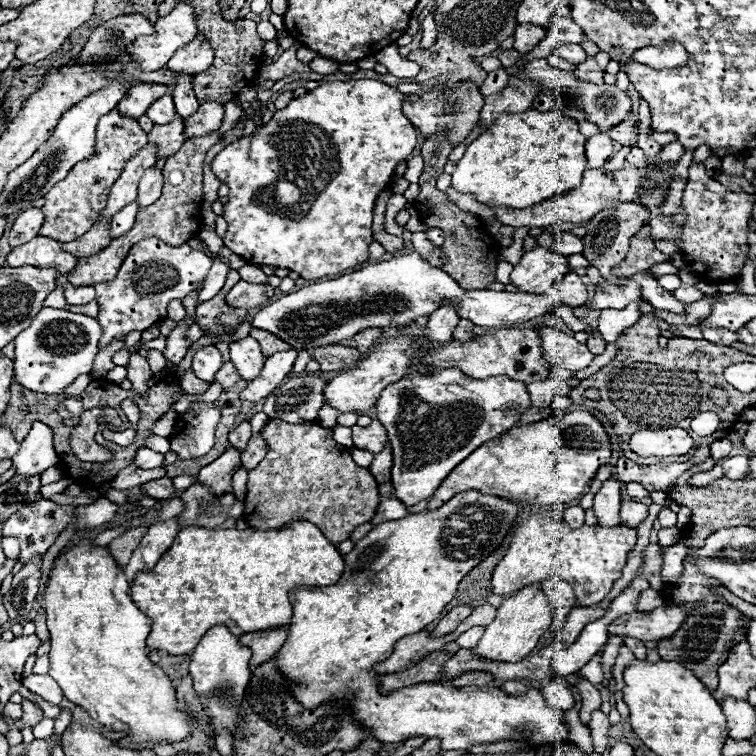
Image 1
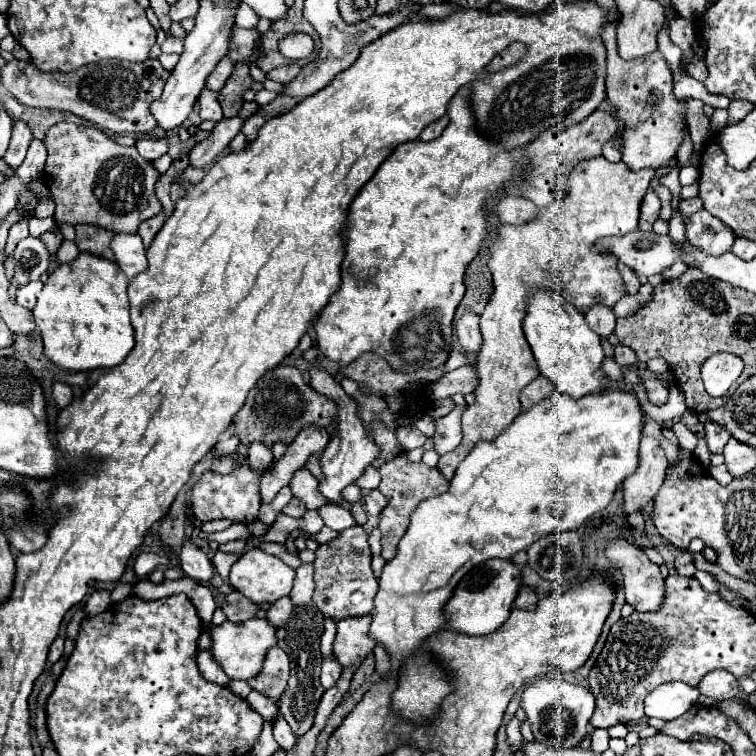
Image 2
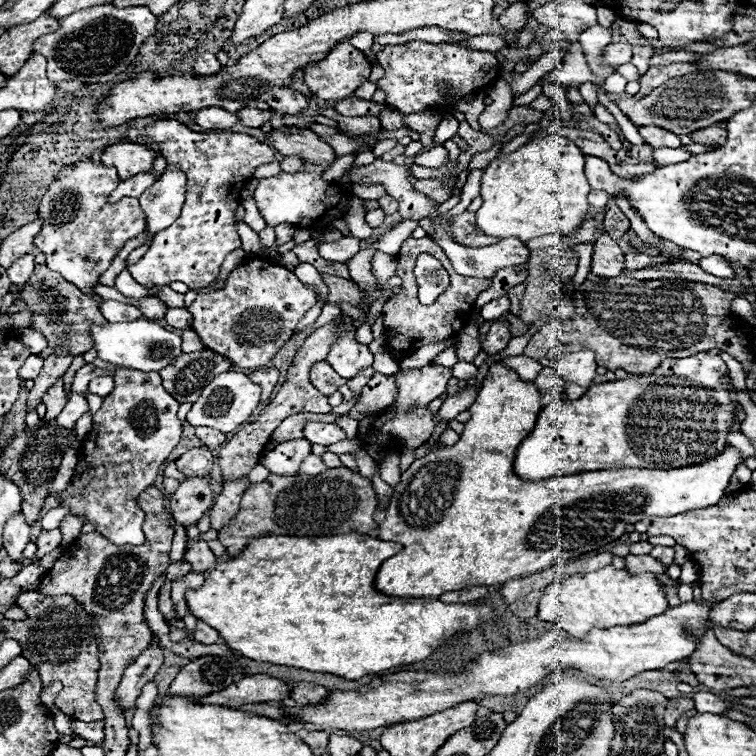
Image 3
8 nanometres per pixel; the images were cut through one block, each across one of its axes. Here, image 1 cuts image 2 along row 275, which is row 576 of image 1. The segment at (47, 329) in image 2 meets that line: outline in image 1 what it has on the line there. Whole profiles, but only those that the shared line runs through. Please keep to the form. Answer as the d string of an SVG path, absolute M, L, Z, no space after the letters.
M80 540L74 546L66 546L56 558L50 580L44 592L44 608L48 614L50 630L50 676L60 684L64 696L84 708L94 720L120 734L128 740L132 750L152 748L160 742L182 742L190 728L196 724L194 718L182 708L178 708L176 688L168 674L150 662L146 652L146 638L150 634L150 620L134 606L128 594L130 586L126 582L124 570L116 566L106 546L92 546L92 540Z

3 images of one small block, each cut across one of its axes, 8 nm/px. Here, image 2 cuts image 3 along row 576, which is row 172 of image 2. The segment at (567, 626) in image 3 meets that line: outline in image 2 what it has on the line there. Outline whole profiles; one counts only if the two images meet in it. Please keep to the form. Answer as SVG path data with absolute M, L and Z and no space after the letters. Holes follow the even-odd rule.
M604 156L588 158L570 170L564 186L558 190L556 202L552 206L540 208L540 214L534 220L520 224L520 226L500 224L500 228L496 230L494 238L488 244L488 250L490 250L488 268L490 268L492 278L494 278L494 292L490 296L488 306L480 314L480 332L482 332L484 344L482 344L482 350L478 354L478 364L476 364L476 370L480 374L480 382L474 390L476 402L472 406L468 406L466 412L462 414L462 442L460 442L460 446L456 450L440 456L440 460L438 460L436 468L446 480L450 480L454 476L458 464L466 458L466 454L472 450L472 446L476 442L494 440L518 414L522 414L522 406L518 400L520 390L540 374L536 360L532 356L532 350L530 350L530 346L524 338L524 332L522 332L524 302L526 302L528 292L532 292L534 288L554 290L560 296L564 296L568 302L572 302L578 312L588 310L588 306L592 306L592 304L614 306L622 296L626 296L622 278L616 270L616 260L604 258L602 254L592 254L592 242L596 242L596 238L604 238L604 236L628 234L628 232L638 228L640 202L642 202L644 194L648 192L650 180L654 178L654 174L656 172L652 168L630 170L624 162L612 164ZM552 274L560 276L558 282L552 282Z

